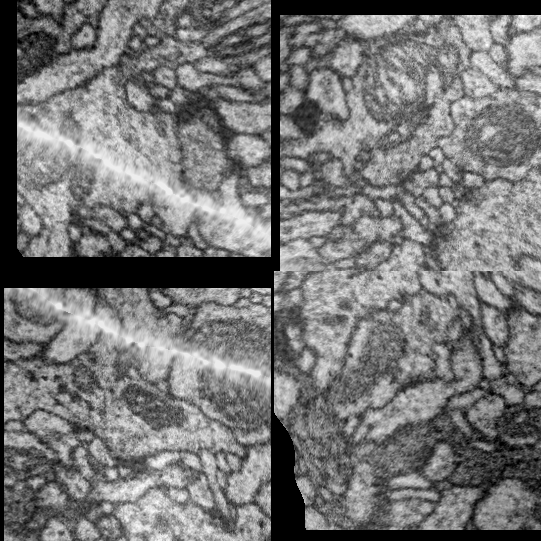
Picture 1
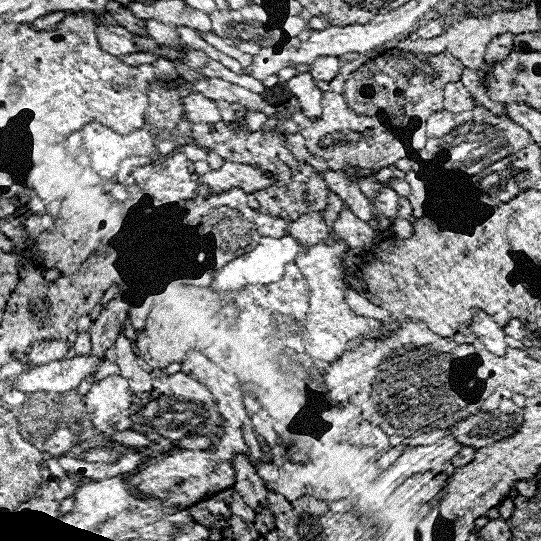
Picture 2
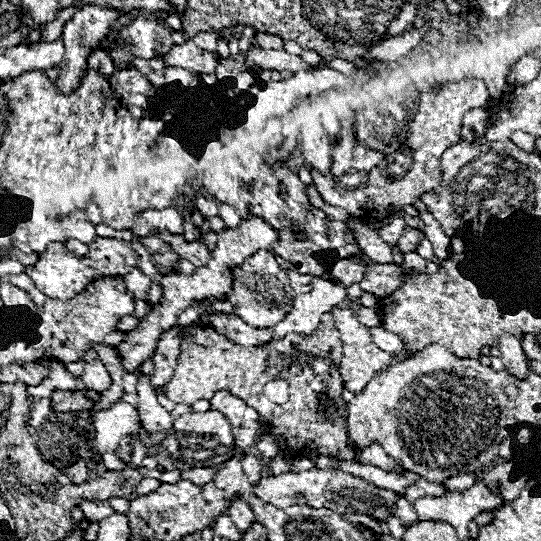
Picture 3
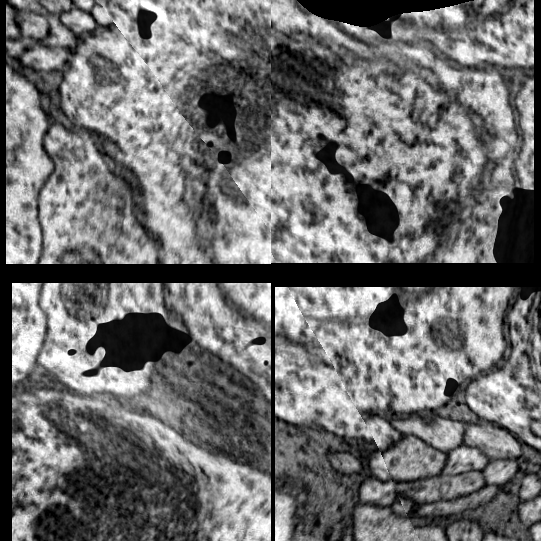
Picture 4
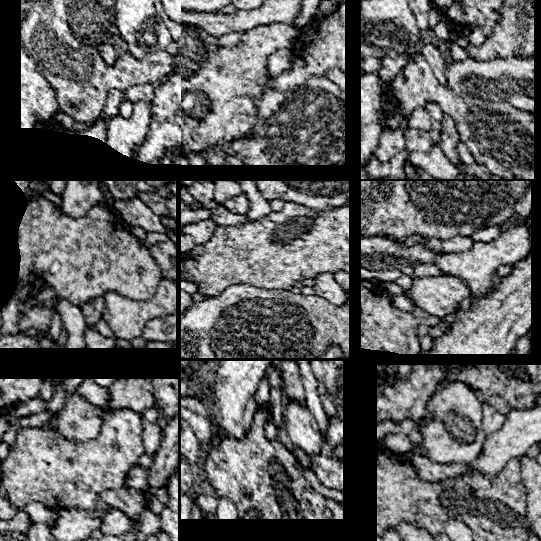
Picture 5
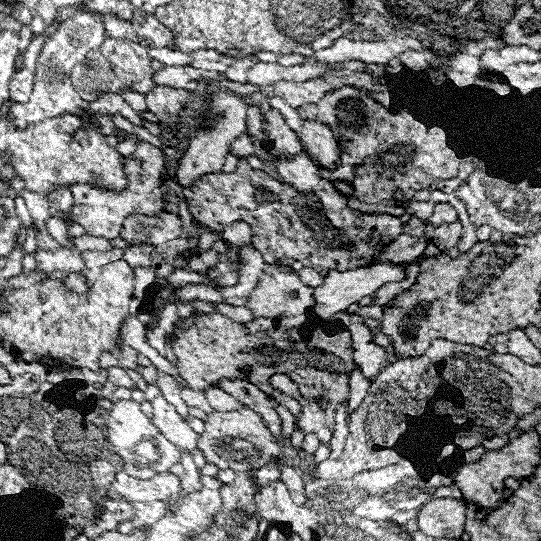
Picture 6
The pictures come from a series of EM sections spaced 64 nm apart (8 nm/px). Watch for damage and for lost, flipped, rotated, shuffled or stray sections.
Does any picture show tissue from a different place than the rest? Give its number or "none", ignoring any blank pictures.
4

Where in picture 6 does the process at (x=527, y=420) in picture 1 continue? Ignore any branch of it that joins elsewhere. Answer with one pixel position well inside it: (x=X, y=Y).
(x=241, y=440)

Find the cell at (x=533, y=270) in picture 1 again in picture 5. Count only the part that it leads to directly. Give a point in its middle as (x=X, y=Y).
(x=325, y=287)

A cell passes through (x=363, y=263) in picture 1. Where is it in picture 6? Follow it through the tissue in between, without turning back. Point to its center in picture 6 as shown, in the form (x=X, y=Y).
(x=405, y=250)

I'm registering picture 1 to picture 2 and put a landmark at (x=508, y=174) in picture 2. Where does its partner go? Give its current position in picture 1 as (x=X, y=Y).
(x=539, y=143)

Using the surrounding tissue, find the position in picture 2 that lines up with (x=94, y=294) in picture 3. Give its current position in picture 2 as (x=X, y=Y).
(x=97, y=261)

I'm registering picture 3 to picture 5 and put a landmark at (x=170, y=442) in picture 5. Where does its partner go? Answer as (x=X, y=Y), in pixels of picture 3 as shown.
(x=166, y=304)

